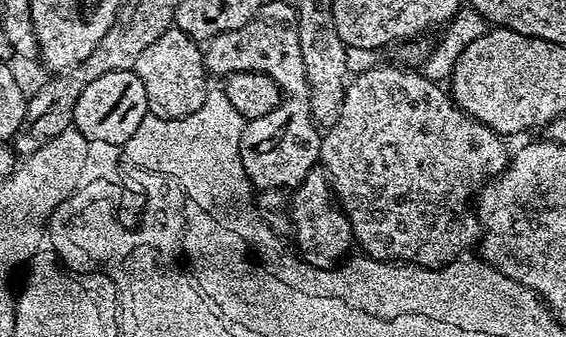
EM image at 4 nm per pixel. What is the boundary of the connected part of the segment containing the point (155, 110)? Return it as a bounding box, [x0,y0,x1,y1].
[133,26,209,120]

